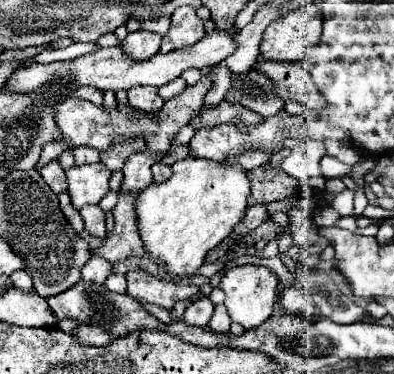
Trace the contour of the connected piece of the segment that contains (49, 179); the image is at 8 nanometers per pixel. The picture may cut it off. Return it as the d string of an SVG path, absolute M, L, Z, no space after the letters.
M51 160L51 162L49 162L47 166L43 166L39 172L41 172L43 180L51 186L53 192L61 194L61 192L67 190L67 178L65 178L65 172L63 172L63 168L61 168L61 164L59 164L57 160Z

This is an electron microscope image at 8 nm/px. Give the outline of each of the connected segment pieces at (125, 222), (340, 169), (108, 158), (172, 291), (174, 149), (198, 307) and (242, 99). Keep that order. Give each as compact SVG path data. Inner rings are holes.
M119 192L119 202L113 208L115 216L115 228L111 234L105 236L103 246L95 248L93 254L99 258L105 258L109 262L125 260L129 256L143 256L143 240L137 230L137 218L135 218L135 194Z
M325 156L325 158L321 160L321 166L323 166L323 172L325 172L327 178L343 178L343 176L347 176L347 174L351 172L349 166L341 164L339 160L335 160L335 158L331 158L331 156Z
M135 138L131 142L121 142L121 144L115 144L109 150L105 150L101 154L101 162L111 172L117 172L117 170L123 170L123 164L127 162L127 156L131 156L135 152L143 152L143 148L147 148L147 142L143 138Z
M131 270L125 276L127 276L127 294L131 298L151 302L167 310L171 310L175 302L187 300L189 296L199 292L195 284L175 284L175 282L159 280L143 270Z
M173 144L171 148L169 148L169 152L167 152L167 156L163 156L163 164L167 164L167 166L173 166L175 162L179 162L179 160L183 160L183 158L187 158L189 156L189 146L179 146L179 144Z
M201 298L201 300L195 300L191 302L187 308L185 308L185 314L183 314L183 320L187 324L193 324L193 326L207 326L211 316L213 316L213 302L209 298Z
M257 70L245 74L233 74L233 86L225 94L225 100L239 102L249 110L269 118L283 110L283 100L273 92L271 82Z

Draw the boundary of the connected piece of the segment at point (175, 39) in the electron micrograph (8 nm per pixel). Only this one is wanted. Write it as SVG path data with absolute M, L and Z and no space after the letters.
M181 6L171 16L171 28L163 36L163 42L161 42L159 52L161 54L167 54L171 50L179 50L179 48L185 48L185 46L193 46L203 36L205 36L203 20L197 16L195 8Z

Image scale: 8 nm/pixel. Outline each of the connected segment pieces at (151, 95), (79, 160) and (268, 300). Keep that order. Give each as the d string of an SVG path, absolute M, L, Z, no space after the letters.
M135 86L135 88L129 88L129 104L133 108L139 108L139 110L145 110L145 112L153 112L153 110L159 110L165 102L163 98L157 94L157 88L147 88L147 86Z
M75 148L73 154L75 154L75 164L77 166L99 162L99 152L95 152L95 148Z
M233 266L221 280L221 290L225 292L225 306L233 322L239 322L245 330L263 324L273 314L273 304L277 296L277 276L265 266Z

